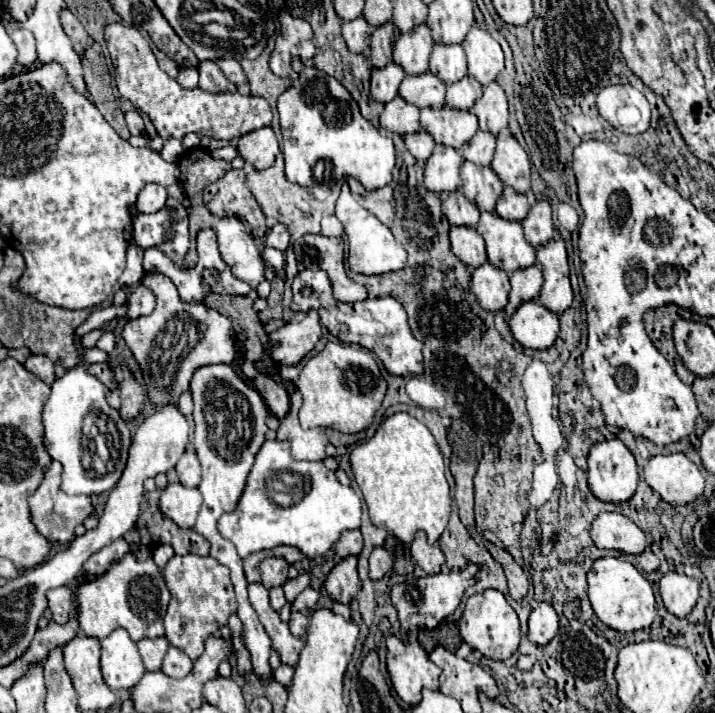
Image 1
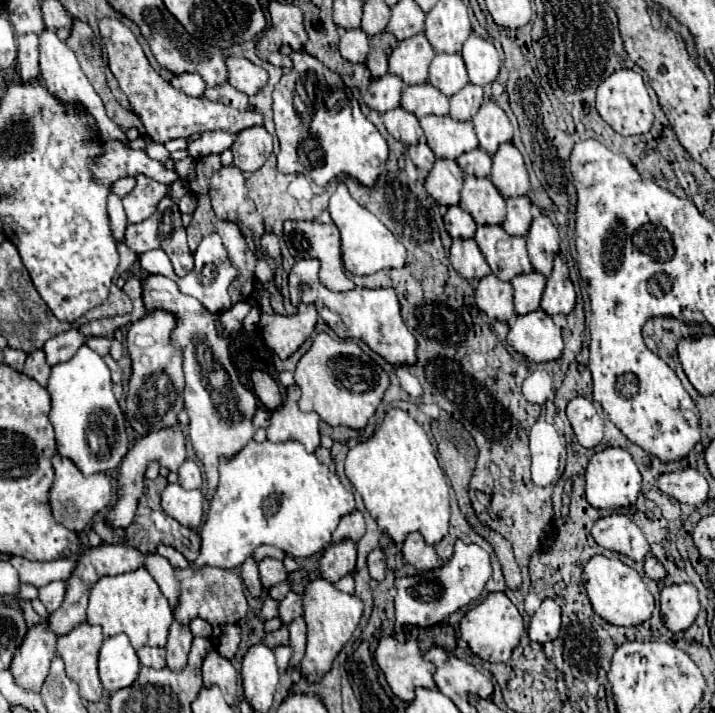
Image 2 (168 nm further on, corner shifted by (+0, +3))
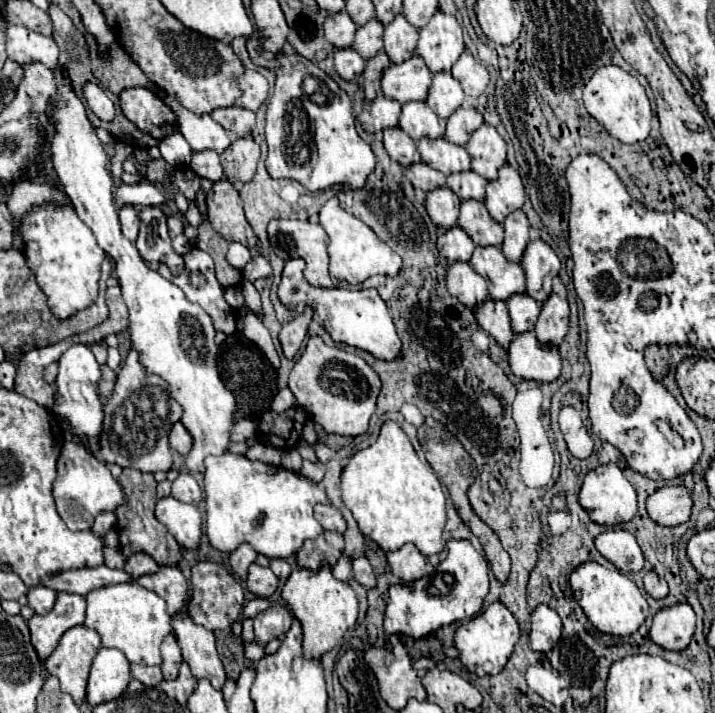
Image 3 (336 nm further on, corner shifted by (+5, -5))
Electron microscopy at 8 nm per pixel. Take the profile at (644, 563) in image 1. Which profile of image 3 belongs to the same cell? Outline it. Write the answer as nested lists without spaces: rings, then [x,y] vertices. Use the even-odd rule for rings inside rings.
[[[655,572],[645,574],[645,590],[647,590],[647,594],[651,598],[657,598],[657,600],[661,600],[661,598],[665,598],[669,594],[667,582],[661,576],[657,576]]]

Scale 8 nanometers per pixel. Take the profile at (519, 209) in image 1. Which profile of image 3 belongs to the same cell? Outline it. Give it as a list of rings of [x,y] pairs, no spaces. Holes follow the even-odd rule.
[[[515,210],[505,218],[503,228],[505,228],[505,242],[503,242],[501,250],[503,250],[505,258],[509,262],[521,262],[523,252],[529,244],[529,220],[527,220],[527,216],[521,210]]]

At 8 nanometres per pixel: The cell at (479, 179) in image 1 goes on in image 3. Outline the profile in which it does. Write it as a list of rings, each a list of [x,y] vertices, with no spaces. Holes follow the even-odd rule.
[[[465,200],[461,202],[459,226],[475,242],[475,246],[501,246],[503,244],[503,226],[497,224],[483,202]]]

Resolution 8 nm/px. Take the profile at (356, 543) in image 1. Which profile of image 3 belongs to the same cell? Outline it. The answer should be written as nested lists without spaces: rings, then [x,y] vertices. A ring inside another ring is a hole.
[[[315,504],[315,518],[325,530],[335,530],[343,534],[343,528],[347,528],[341,512],[331,504]]]

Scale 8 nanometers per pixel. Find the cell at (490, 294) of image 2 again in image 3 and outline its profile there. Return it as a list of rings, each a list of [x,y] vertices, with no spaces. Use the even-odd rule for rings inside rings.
[[[487,300],[483,302],[477,310],[475,310],[475,318],[479,322],[479,326],[491,334],[497,344],[501,344],[503,348],[507,348],[511,344],[511,340],[515,338],[511,324],[509,324],[509,312],[505,302],[495,302],[495,300]]]

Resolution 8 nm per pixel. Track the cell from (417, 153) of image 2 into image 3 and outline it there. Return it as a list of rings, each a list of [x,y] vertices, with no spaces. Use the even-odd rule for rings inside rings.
[[[423,162],[409,166],[405,170],[405,176],[411,180],[411,184],[415,188],[421,188],[423,192],[431,192],[445,184],[445,176],[441,172],[435,172],[433,168],[427,168],[427,164],[423,164]]]

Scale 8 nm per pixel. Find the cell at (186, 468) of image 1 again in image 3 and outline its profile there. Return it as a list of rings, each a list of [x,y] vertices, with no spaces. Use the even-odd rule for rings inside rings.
[[[181,472],[177,476],[177,480],[173,482],[173,490],[171,490],[171,496],[179,502],[185,502],[185,504],[199,504],[203,500],[203,492],[197,484],[197,480],[187,474],[187,472]]]

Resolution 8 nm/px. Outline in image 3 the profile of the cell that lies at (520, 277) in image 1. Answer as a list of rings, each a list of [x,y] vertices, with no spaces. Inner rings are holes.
[[[515,294],[507,300],[507,308],[511,314],[511,328],[515,334],[531,332],[535,328],[539,316],[539,304],[531,300],[527,294]]]

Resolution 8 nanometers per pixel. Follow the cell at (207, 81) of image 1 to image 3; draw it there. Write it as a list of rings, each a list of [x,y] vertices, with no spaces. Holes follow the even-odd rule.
[[[217,108],[215,112],[211,112],[211,118],[215,122],[219,122],[225,130],[237,134],[237,138],[245,138],[251,134],[253,126],[255,126],[255,114],[251,110],[245,108]]]

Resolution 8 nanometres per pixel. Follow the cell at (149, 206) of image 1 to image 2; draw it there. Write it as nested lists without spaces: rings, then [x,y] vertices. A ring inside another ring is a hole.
[[[138,176],[134,190],[124,196],[124,210],[128,222],[142,222],[156,212],[158,202],[166,196],[168,186],[156,180],[148,180],[148,176]]]

